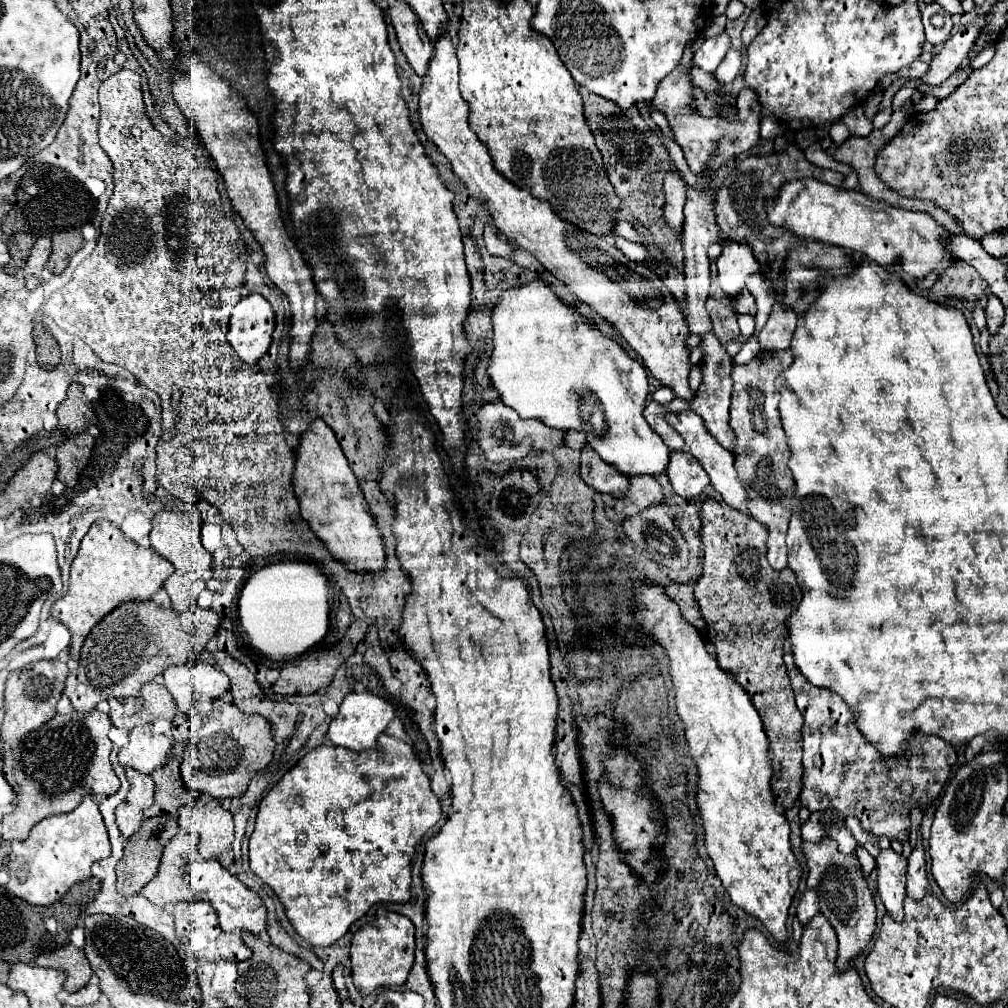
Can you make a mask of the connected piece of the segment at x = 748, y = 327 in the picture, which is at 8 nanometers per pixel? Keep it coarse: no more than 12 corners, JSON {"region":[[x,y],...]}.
{"region":[[739,315],[739,329],[743,337],[755,331],[755,315]]}

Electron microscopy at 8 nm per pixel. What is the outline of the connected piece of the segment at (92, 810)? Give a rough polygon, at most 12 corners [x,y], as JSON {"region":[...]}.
{"region":[[93,795],[13,842],[9,893],[51,905],[111,853]]}

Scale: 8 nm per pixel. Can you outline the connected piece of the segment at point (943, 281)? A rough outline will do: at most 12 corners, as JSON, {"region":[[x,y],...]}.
{"region":[[953,259],[933,293],[975,301],[987,289],[973,265]]}

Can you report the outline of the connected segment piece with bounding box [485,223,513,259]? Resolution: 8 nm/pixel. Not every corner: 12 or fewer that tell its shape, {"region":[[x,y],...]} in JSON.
{"region":[[485,225],[485,245],[491,255],[513,259],[511,245]]}

